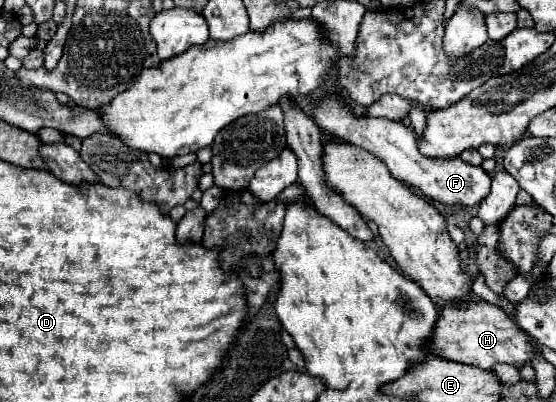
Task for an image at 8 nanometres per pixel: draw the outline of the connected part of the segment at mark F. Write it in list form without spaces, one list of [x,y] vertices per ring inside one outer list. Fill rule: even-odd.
[[[325,96],[321,102],[317,102],[315,120],[325,132],[371,152],[389,168],[393,178],[397,178],[409,188],[411,186],[417,188],[423,196],[435,202],[443,202],[447,206],[473,208],[479,206],[491,192],[491,176],[481,166],[467,164],[461,158],[443,160],[443,158],[421,156],[421,152],[417,150],[417,134],[413,132],[413,128],[407,128],[401,122],[355,116],[341,96]]]

